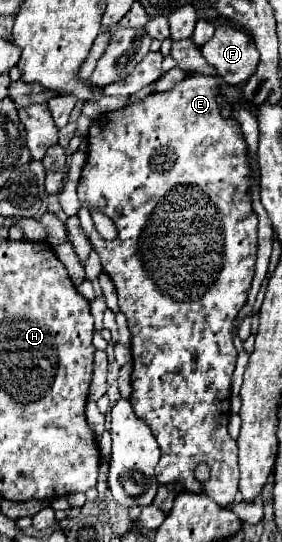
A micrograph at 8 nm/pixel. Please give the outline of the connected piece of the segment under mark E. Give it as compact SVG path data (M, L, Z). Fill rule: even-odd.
M189 73L183 81L179 81L171 91L165 93L151 93L145 99L137 103L129 103L123 109L103 113L99 115L91 129L89 129L89 157L81 173L81 181L77 187L79 195L79 219L81 227L87 233L87 237L93 243L93 249L101 257L101 265L105 273L111 277L115 283L117 295L119 295L119 307L123 315L127 317L129 331L131 331L131 353L133 353L133 373L131 373L131 405L137 417L141 417L153 431L159 447L161 447L161 459L155 467L155 477L161 485L167 483L181 483L183 491L189 493L205 493L213 501L217 501L221 507L229 507L229 503L237 495L237 481L239 481L239 467L237 467L237 443L227 431L227 421L229 421L229 397L231 397L231 375L235 369L235 359L237 359L237 349L233 347L231 341L231 327L233 319L239 313L239 309L247 301L247 291L251 287L253 279L253 269L255 269L255 255L257 255L257 215L253 213L251 205L251 167L249 167L249 155L247 155L247 143L241 133L241 125L235 117L223 117L221 115L221 101L227 103L233 111L233 103L227 99L227 95L221 91L221 83L217 75L203 75L203 73ZM91 209L101 211L107 215L115 227L117 227L117 237L113 241L105 241L91 217ZM199 463L209 465L211 477L207 481L199 481L195 477L195 467Z

